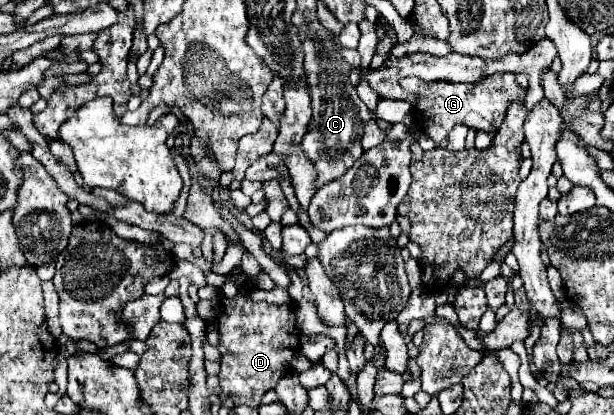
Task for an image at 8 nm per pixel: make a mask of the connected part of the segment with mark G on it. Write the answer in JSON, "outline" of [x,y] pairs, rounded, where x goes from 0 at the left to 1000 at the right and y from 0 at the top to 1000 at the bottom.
{"outline":[[[818,176],[808,186],[792,186],[792,195],[782,195],[775,205],[759,200],[726,200],[726,195],[697,198],[700,219],[697,234],[684,234],[678,253],[681,272],[681,301],[694,325],[700,325],[713,354],[726,349],[726,325],[739,301],[759,301],[775,316],[811,316],[818,301],[831,243],[850,243],[853,214],[840,200],[834,176]]]}

